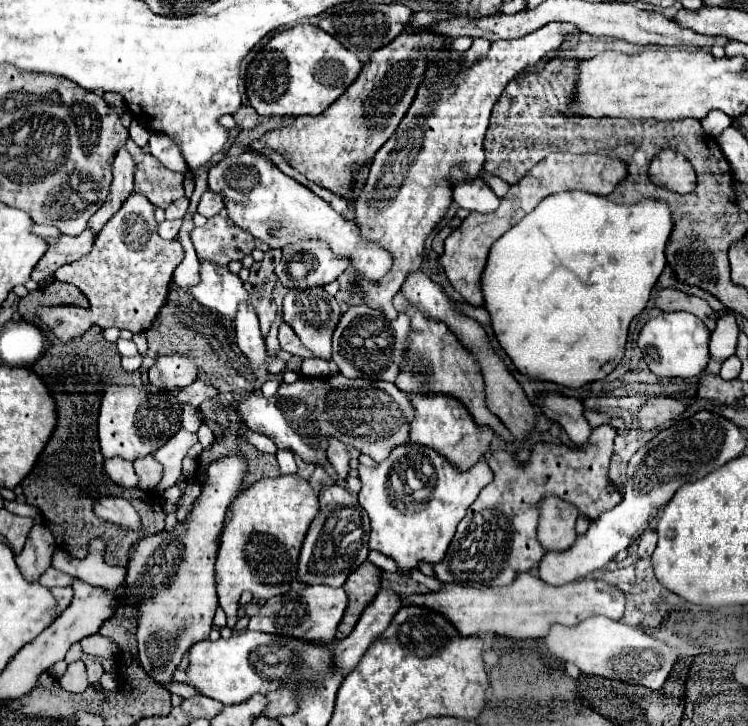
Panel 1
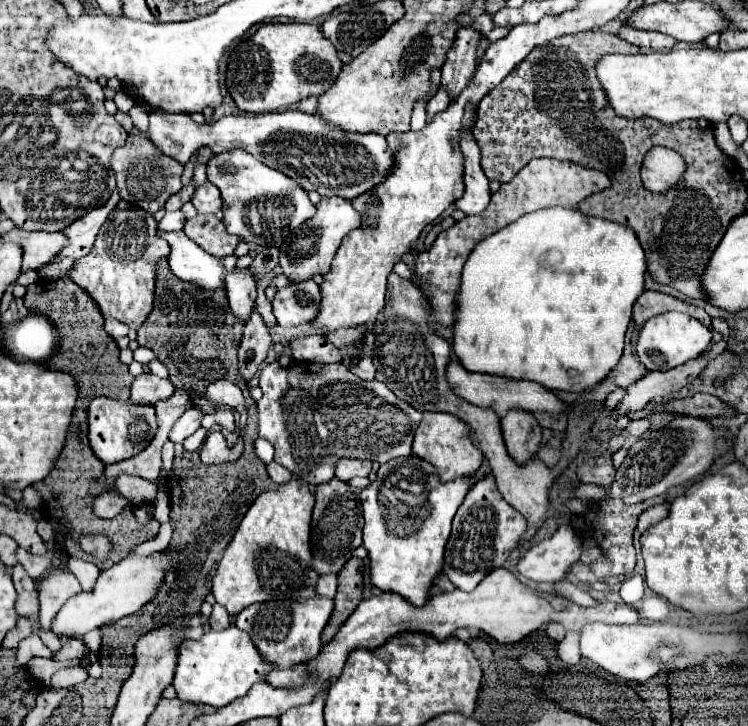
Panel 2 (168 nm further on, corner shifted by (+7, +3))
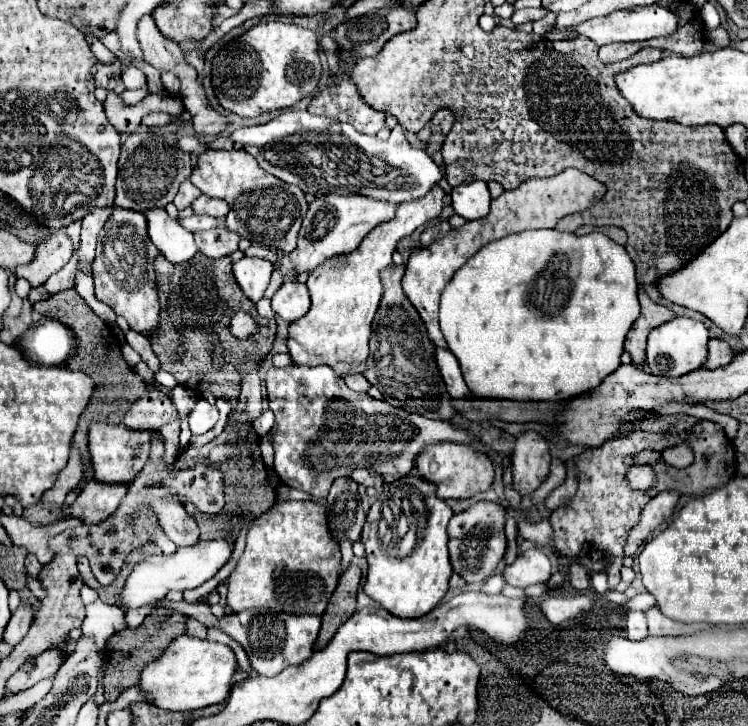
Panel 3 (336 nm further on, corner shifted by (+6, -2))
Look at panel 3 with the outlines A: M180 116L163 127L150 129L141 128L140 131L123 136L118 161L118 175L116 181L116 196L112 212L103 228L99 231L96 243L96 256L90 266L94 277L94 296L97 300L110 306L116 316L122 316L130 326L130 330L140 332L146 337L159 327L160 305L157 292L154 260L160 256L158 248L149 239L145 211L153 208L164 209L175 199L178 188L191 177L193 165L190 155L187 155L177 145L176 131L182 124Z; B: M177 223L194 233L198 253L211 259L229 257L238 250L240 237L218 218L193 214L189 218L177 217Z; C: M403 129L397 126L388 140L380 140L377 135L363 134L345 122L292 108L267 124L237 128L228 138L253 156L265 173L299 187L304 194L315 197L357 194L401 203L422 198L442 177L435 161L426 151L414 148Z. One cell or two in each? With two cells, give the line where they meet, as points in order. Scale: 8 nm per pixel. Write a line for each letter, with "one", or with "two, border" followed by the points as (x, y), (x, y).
A: two, border (114, 205), (116, 204), (121, 208), (135, 209), (143, 213)
B: two, border (222, 223), (212, 228), (193, 232)
C: one

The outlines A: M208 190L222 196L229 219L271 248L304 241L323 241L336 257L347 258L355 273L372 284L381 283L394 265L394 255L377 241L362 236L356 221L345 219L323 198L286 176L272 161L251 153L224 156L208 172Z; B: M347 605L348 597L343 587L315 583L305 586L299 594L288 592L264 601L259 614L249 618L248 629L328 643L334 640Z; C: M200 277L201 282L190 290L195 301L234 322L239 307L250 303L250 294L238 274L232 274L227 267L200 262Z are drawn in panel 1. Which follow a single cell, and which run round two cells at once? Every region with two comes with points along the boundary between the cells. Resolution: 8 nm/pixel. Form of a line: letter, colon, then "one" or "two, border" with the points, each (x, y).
A: one
B: one
C: one

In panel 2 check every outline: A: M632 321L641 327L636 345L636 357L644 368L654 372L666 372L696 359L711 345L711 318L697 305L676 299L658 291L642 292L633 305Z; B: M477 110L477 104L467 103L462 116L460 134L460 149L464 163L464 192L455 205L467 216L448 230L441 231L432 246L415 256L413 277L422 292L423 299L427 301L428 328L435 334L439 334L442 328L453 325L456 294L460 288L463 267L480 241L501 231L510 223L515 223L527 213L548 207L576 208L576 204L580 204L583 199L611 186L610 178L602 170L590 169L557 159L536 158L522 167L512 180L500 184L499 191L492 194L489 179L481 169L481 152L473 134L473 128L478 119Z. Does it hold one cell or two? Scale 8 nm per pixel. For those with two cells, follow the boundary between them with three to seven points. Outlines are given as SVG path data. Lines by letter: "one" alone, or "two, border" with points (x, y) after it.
A: two, border (642, 327), (652, 316), (666, 311), (679, 311), (697, 318), (710, 328)
B: two, border (491, 193), (489, 196), (490, 200), (485, 208), (476, 214), (469, 214), (467, 216)

